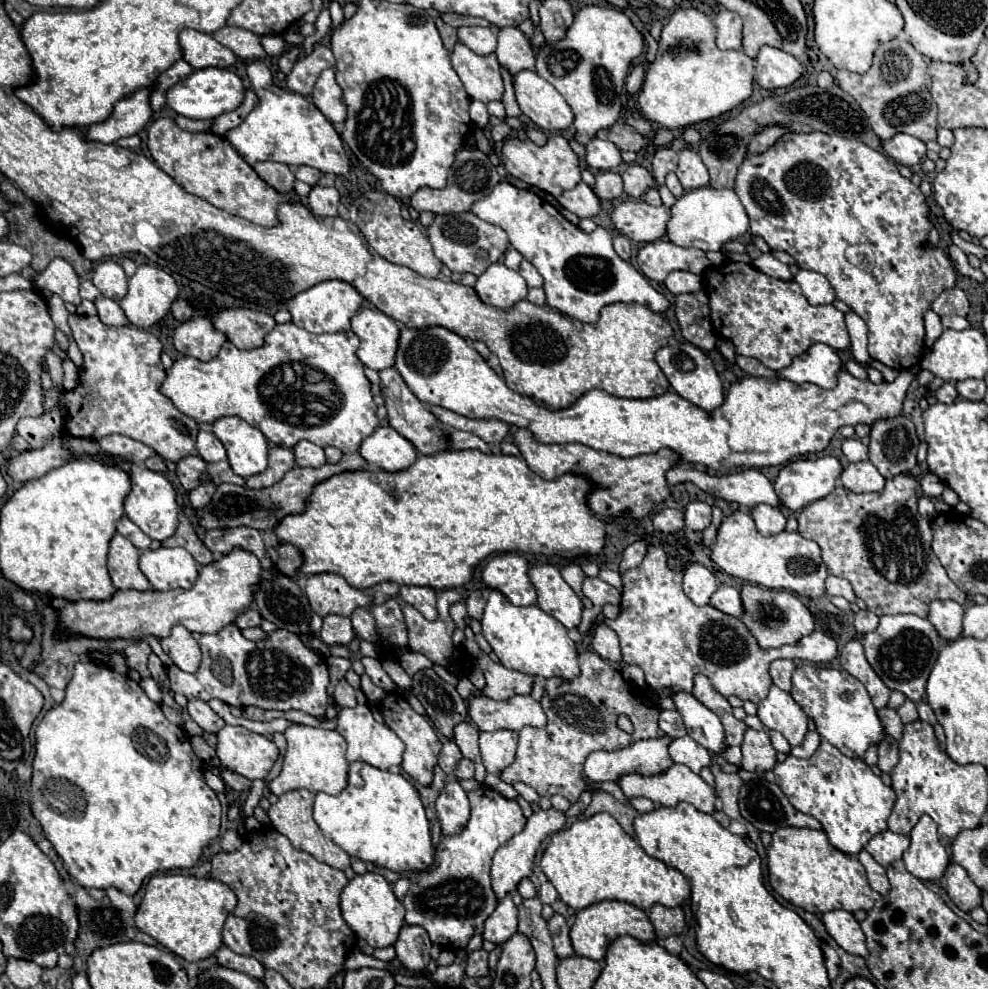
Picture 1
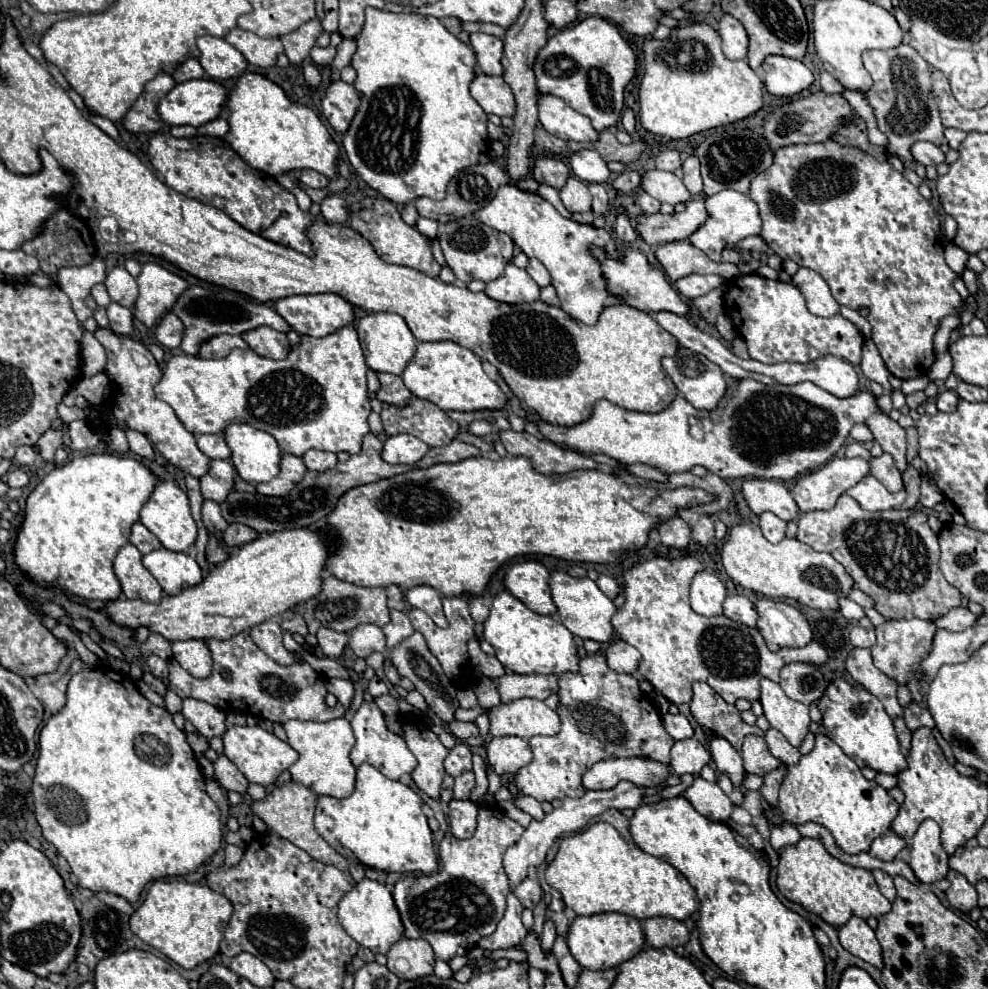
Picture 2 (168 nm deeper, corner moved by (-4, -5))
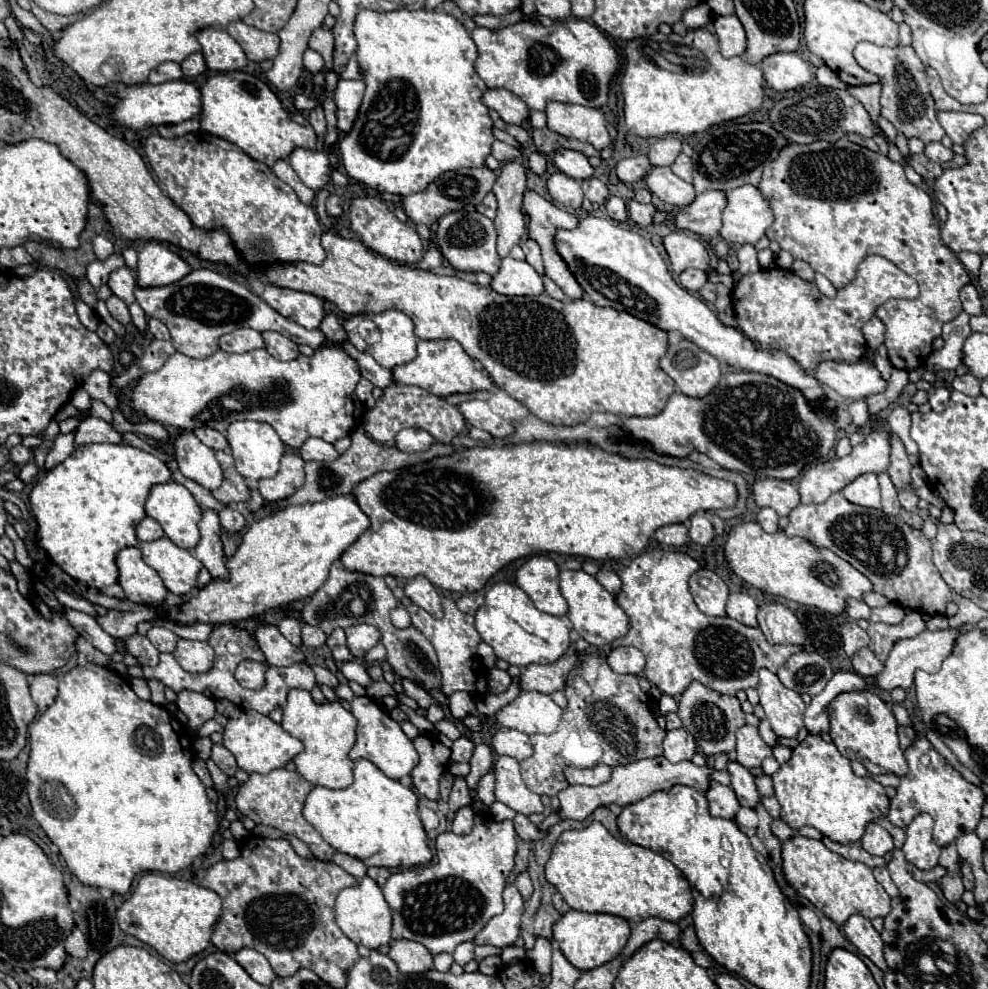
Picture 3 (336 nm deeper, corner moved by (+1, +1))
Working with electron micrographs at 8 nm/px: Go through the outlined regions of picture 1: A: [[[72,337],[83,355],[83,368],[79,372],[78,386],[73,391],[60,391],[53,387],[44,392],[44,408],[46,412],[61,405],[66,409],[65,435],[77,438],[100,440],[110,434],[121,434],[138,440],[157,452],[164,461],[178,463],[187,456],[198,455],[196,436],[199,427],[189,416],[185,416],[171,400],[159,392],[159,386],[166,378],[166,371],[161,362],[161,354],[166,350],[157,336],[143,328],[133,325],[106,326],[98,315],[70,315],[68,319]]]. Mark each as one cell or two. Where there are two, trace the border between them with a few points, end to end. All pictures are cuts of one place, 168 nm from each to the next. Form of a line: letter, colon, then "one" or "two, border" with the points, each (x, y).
A: one

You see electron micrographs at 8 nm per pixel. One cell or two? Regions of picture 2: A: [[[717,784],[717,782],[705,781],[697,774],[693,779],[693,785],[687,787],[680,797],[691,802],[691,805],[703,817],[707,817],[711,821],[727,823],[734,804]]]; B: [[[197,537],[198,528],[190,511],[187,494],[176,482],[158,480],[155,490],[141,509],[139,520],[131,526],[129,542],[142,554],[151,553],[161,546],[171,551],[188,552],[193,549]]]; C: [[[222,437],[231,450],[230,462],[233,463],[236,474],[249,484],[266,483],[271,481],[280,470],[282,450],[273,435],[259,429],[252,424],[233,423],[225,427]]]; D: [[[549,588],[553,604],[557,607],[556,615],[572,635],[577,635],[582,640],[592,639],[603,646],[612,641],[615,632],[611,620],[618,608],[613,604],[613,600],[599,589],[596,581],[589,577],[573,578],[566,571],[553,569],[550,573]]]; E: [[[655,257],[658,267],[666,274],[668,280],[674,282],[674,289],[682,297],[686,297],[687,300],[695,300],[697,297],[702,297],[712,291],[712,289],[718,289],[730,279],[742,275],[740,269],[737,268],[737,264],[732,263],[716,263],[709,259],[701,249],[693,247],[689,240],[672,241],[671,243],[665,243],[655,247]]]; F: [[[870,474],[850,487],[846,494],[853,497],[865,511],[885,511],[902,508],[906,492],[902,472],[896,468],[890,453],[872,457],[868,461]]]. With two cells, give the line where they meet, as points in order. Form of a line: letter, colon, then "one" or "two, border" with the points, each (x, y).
A: one
B: two, border (137, 520), (150, 532), (162, 545)
C: one
D: one
E: two, border (726, 281), (720, 274), (716, 273), (691, 273), (681, 276), (674, 282)
F: two, border (870, 474), (892, 492), (903, 490)

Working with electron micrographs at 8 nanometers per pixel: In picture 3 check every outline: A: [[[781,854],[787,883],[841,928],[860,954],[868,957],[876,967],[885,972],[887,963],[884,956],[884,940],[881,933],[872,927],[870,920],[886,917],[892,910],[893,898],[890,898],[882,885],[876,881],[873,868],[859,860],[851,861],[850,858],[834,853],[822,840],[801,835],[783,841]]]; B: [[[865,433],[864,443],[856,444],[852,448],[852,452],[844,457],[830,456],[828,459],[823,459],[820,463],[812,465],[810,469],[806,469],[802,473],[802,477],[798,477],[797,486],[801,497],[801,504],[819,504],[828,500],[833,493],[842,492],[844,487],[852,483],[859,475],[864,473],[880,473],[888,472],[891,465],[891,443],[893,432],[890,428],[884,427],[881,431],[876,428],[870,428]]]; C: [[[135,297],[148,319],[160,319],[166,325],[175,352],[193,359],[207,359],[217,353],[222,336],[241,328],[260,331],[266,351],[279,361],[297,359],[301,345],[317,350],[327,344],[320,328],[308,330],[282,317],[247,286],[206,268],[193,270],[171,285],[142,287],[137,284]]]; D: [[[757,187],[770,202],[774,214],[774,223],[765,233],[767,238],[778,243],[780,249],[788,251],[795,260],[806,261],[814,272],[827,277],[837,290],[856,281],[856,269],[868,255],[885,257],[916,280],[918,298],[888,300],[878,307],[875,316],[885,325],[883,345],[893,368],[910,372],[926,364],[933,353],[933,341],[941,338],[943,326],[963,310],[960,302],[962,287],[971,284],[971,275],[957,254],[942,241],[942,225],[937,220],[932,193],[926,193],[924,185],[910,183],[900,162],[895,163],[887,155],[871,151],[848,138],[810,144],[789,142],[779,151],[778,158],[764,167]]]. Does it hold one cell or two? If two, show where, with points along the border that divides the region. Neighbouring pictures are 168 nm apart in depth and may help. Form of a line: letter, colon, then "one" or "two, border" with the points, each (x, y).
A: two, border (869, 920), (861, 914), (855, 913), (841, 927)
B: one
C: two, border (261, 332), (275, 330), (290, 338), (298, 346)
D: one

